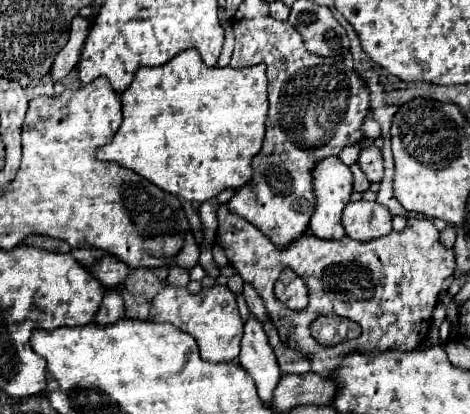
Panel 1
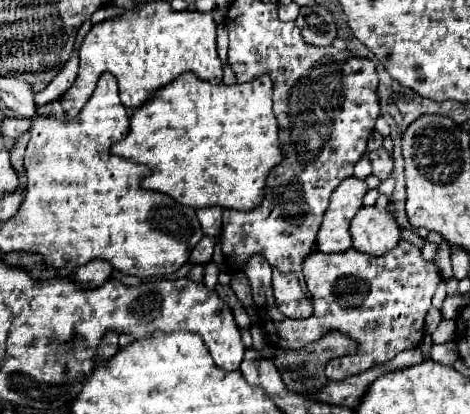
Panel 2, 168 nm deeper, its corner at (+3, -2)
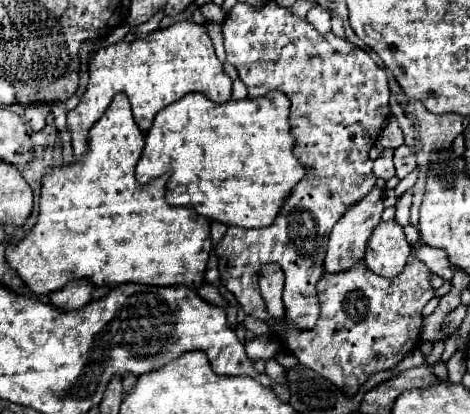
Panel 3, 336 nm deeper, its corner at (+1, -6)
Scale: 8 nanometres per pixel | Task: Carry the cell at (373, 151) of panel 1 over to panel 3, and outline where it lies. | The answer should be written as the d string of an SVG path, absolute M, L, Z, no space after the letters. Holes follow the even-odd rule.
M385 149L381 157L375 159L375 167L373 173L381 179L391 179L395 175L395 167L393 167L393 149Z

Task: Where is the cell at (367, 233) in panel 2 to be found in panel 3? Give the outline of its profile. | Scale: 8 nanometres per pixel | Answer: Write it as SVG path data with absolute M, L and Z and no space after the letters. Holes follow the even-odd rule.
M387 221L373 231L363 261L373 273L393 279L407 265L409 253L411 253L411 245L405 237L403 227L395 221Z

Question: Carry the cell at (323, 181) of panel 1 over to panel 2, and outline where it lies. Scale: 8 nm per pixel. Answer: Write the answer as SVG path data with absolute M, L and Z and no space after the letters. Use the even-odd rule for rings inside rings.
M357 177L343 179L331 193L329 207L323 215L323 223L317 233L317 249L323 253L337 253L351 249L349 223L353 215L363 205L363 195L367 193L365 181Z

